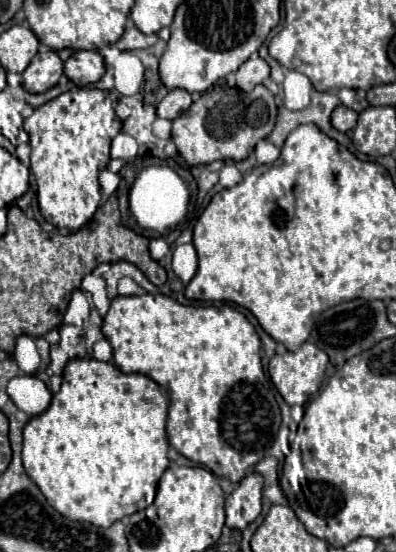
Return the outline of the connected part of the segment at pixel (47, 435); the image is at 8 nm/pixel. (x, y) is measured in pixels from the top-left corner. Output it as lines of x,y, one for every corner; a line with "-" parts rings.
75,358
69,360
65,370
63,370
63,384
61,390
57,394
53,394
53,400
49,404
49,408
39,414
33,416
27,426
23,428
23,466
27,476
39,486
39,490
43,492
43,496
47,498
47,502
65,518
69,520
77,520
77,522
89,522
93,526
99,528
109,528
113,522
123,520
125,516
131,516
139,510
145,510
153,498
155,498
155,490
157,490
157,482
161,478
161,474
169,468
169,458
167,458
167,450
169,450
169,442
167,442
167,434
165,434
165,422
167,422
167,396
165,392
157,386
157,382
153,382
151,378
145,378
143,374
123,374
121,370
117,370
115,364
111,362
99,362
93,358

